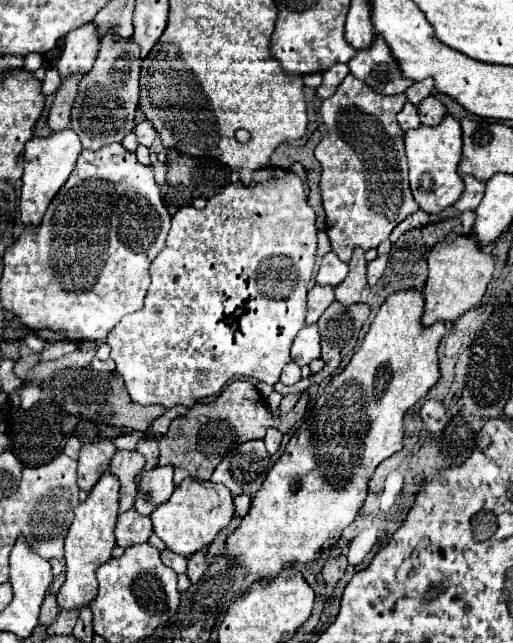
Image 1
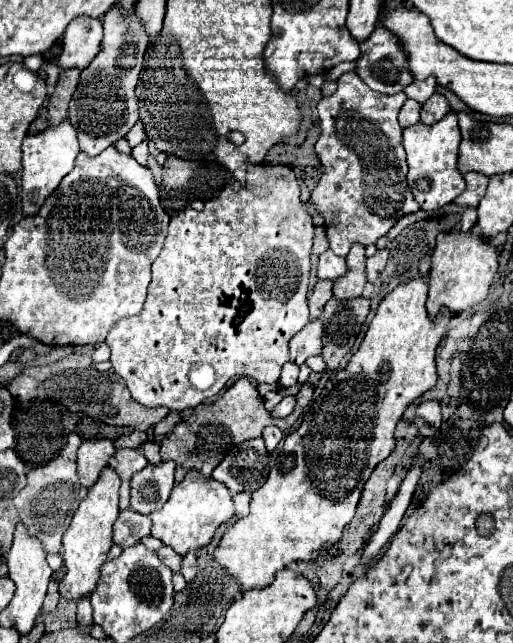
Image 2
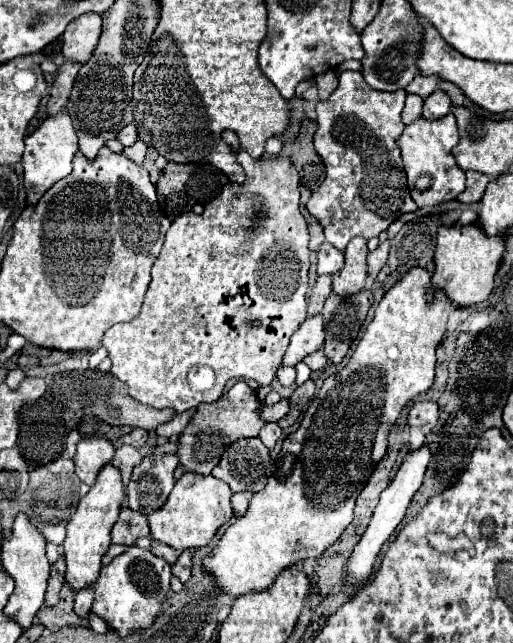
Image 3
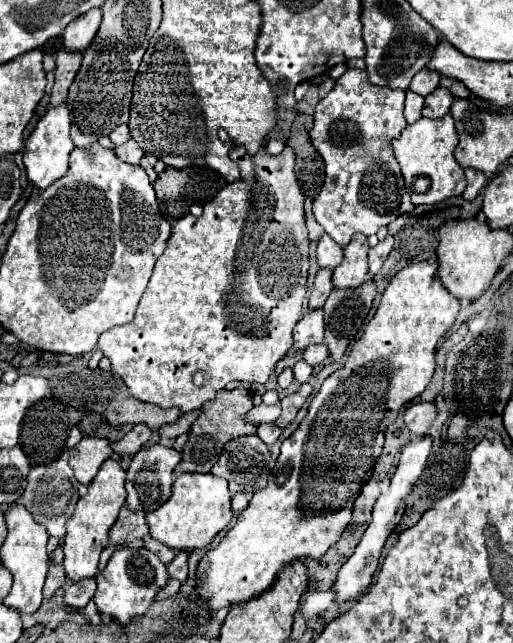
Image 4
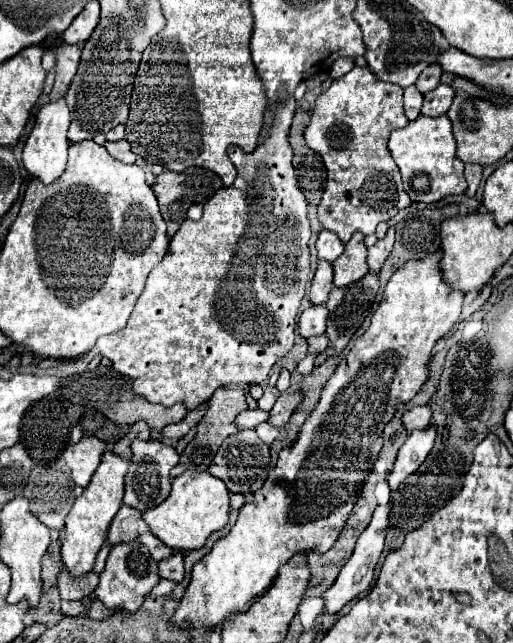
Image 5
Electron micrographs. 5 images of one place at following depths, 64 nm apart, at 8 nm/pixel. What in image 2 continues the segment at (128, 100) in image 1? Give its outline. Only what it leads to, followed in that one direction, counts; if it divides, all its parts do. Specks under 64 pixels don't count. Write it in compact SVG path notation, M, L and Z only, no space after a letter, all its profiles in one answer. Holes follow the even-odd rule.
M106 12L104 16L104 38L100 44L98 56L92 60L88 68L82 70L80 82L76 88L76 96L72 98L70 104L70 122L78 132L80 148L82 152L88 152L92 156L100 154L104 148L112 146L116 140L124 138L130 128L138 122L138 100L136 100L136 84L138 84L138 74L142 70L142 58L148 46L148 36L140 32L140 24L136 24L136 14L132 12L132 20L116 20L116 12Z

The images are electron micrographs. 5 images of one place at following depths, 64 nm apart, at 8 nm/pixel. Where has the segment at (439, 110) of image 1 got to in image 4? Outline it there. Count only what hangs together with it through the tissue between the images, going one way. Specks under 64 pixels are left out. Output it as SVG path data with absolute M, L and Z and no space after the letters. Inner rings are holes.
M436 88L432 94L426 96L422 116L426 116L426 118L440 118L440 116L446 116L446 114L450 112L452 100L454 100L454 96L452 96L450 90L446 90L446 88Z

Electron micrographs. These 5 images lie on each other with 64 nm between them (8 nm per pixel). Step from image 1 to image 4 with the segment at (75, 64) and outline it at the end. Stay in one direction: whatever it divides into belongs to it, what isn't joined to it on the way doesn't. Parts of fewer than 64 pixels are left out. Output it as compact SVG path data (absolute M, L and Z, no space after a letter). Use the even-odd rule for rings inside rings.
M92 8L84 16L72 20L72 24L68 24L62 34L64 48L68 52L84 52L94 40L100 28L100 20L102 20L102 12L98 8Z

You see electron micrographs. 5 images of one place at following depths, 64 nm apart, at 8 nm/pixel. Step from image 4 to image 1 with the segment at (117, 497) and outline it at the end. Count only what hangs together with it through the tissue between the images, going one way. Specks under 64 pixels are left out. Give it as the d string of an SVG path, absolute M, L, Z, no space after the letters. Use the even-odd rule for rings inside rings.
M104 472L104 476L88 494L86 502L78 504L74 510L74 520L64 540L66 582L58 592L58 606L66 610L80 610L88 606L98 594L96 568L112 558L112 550L116 546L114 528L116 528L116 518L118 518L118 488L120 488L118 478L110 472Z

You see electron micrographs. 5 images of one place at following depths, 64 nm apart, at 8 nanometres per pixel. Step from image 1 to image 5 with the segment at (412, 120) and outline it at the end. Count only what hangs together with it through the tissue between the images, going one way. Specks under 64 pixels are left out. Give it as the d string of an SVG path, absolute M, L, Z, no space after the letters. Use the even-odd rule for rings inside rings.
M416 86L404 88L404 110L410 122L420 116L420 108L422 108L422 94L416 90Z

